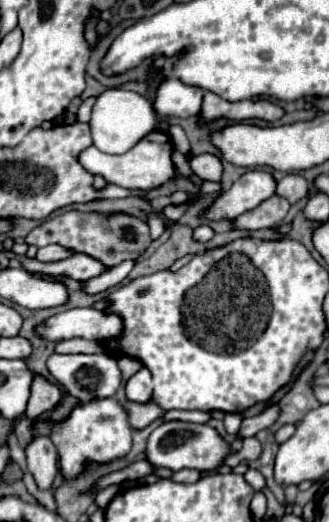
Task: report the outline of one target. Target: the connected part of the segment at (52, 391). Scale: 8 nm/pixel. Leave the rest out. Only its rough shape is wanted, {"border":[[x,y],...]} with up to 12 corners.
{"border":[[35,377],[25,413],[37,419],[53,411],[61,399],[59,387]]}

